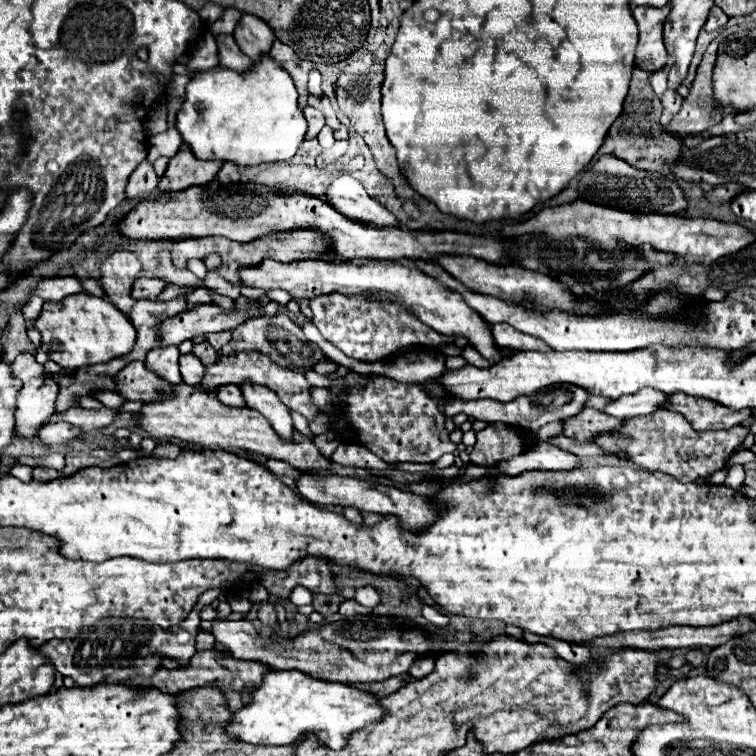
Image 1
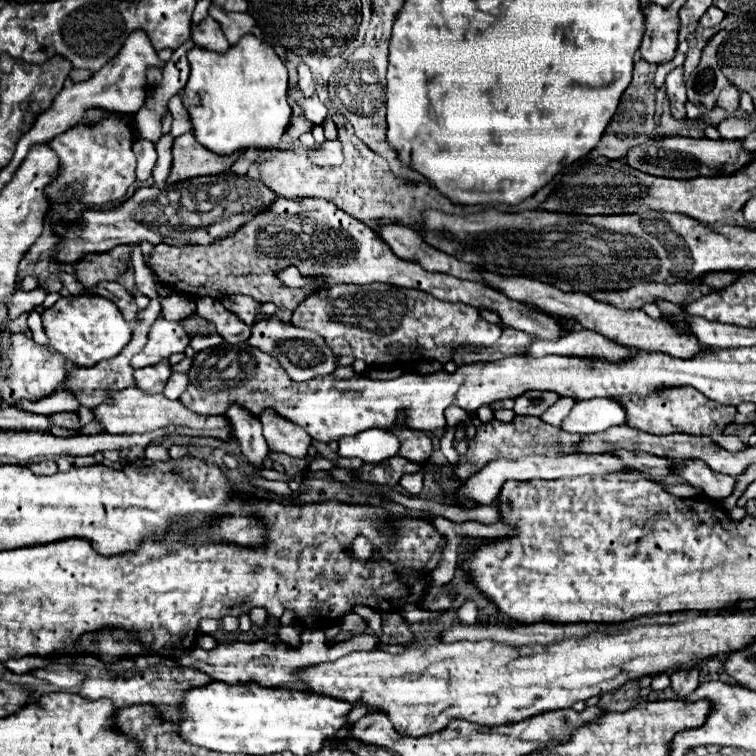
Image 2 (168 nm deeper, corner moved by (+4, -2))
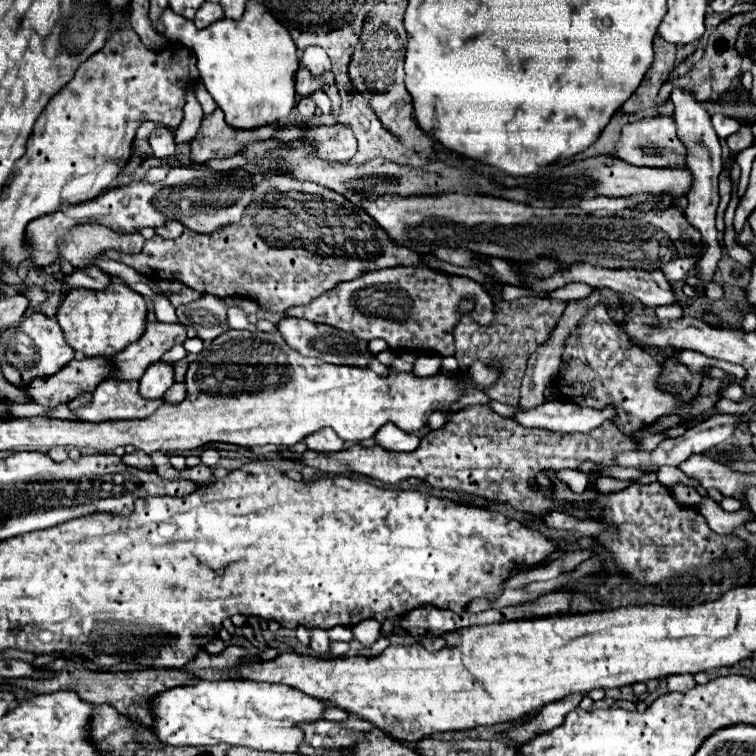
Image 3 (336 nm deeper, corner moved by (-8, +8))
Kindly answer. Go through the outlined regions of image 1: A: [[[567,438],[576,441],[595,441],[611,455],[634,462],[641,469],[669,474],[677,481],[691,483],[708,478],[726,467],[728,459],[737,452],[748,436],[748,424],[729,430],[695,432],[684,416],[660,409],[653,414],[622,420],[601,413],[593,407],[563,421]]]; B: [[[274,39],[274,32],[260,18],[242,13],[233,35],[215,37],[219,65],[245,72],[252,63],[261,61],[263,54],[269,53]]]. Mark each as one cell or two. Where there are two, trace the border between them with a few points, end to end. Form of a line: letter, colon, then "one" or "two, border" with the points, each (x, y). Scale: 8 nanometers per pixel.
A: two, border (625, 421), (619, 430), (602, 432), (594, 440)
B: two, border (233, 35), (236, 45), (253, 62)

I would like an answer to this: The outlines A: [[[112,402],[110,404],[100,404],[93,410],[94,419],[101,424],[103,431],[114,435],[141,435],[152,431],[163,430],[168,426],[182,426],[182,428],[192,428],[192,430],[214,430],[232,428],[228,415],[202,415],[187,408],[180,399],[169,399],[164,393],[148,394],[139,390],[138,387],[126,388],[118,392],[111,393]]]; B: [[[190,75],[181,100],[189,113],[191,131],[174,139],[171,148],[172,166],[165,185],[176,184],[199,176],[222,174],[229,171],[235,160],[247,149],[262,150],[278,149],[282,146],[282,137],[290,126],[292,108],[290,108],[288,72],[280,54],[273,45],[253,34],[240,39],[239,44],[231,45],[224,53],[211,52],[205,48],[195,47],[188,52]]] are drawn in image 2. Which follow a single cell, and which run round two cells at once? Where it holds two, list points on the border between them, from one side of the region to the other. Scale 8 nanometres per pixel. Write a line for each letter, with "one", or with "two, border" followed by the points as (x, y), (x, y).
A: one
B: two, border (191, 131), (195, 139), (213, 153), (227, 156), (236, 152), (240, 153)

